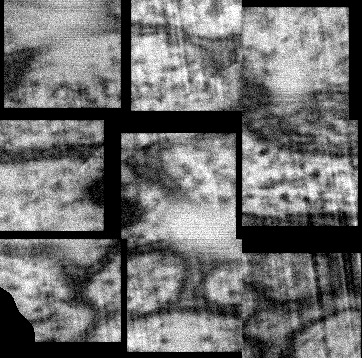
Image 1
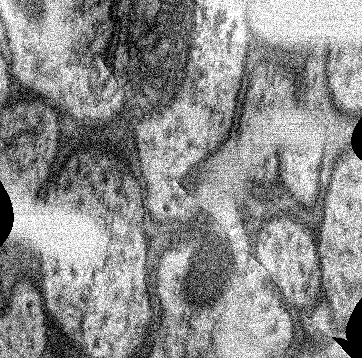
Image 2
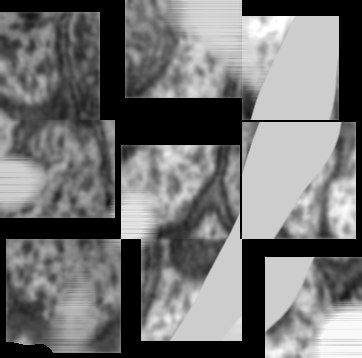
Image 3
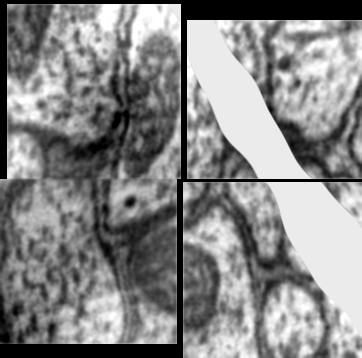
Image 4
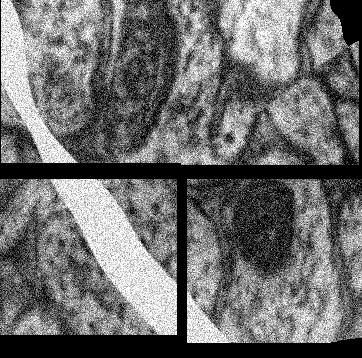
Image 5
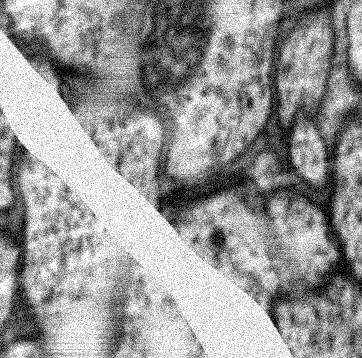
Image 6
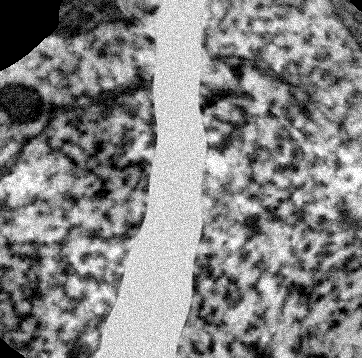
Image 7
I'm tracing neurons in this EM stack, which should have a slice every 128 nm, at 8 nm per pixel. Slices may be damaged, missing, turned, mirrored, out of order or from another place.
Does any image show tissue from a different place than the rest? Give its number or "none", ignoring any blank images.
7

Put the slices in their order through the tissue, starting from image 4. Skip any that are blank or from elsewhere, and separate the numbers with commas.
4, 5, 3, 2, 1, 6

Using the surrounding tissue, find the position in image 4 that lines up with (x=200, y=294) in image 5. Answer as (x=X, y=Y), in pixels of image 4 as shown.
(x=101, y=328)

